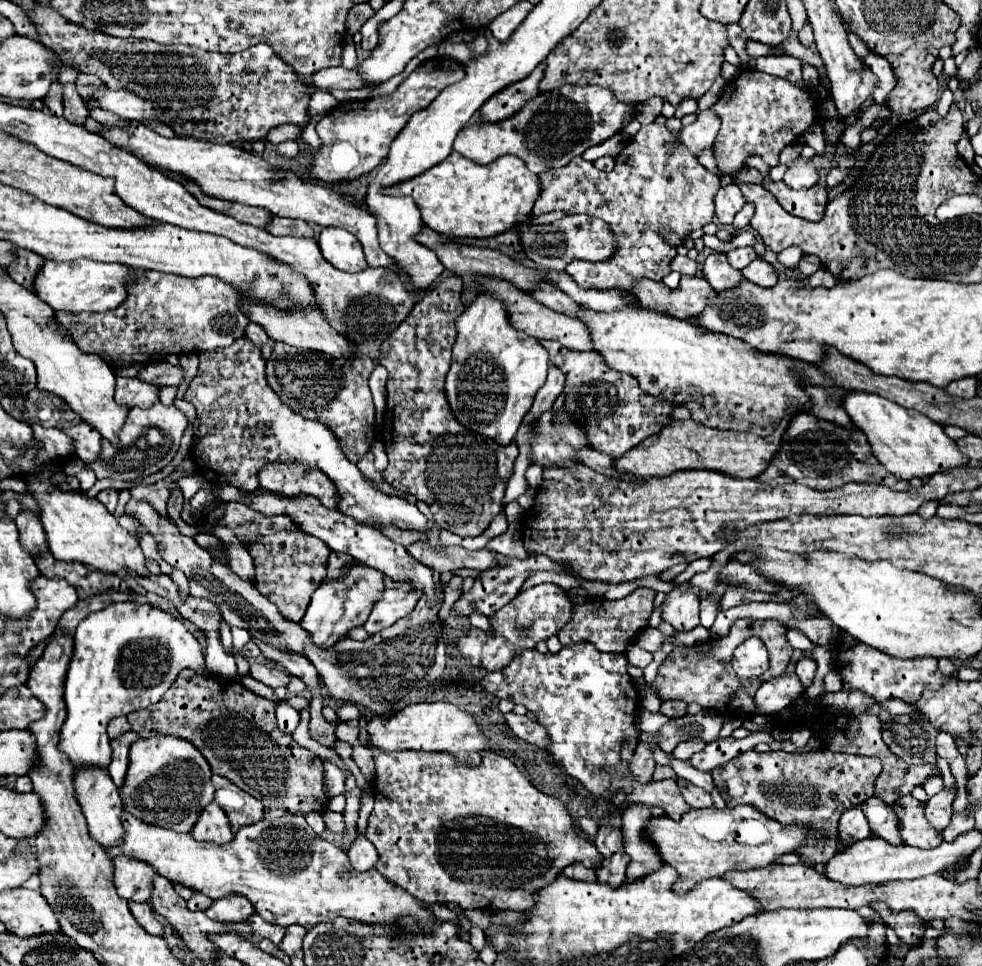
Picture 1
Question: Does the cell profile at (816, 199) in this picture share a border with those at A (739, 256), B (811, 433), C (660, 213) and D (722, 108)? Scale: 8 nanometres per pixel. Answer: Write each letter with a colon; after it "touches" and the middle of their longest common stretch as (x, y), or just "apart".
A: apart
B: apart
C: apart
D: touches (759, 157)

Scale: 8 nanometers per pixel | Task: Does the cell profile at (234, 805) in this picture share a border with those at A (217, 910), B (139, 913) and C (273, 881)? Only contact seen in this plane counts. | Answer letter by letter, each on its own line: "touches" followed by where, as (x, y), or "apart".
A: apart
B: apart
C: touches (248, 824)

